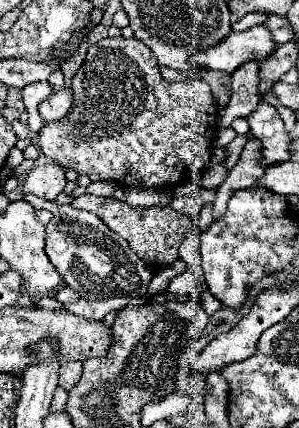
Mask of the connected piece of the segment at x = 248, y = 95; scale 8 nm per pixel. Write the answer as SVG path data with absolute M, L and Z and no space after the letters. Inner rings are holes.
M248 62L232 74L232 96L228 106L222 110L222 126L230 126L234 118L246 118L258 108L258 104L262 102L258 80L260 78L256 62Z

